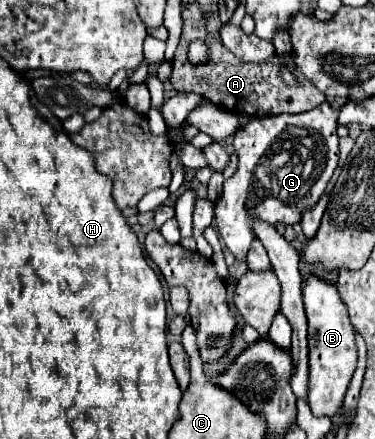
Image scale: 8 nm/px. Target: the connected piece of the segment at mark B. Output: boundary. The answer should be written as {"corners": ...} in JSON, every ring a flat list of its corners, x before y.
{"corners":[[308,275,304,281,304,307,308,317,308,349,310,349,310,393,308,403,316,417,334,417,340,407,352,373,356,369,354,327,348,319,348,309,334,283]]}

